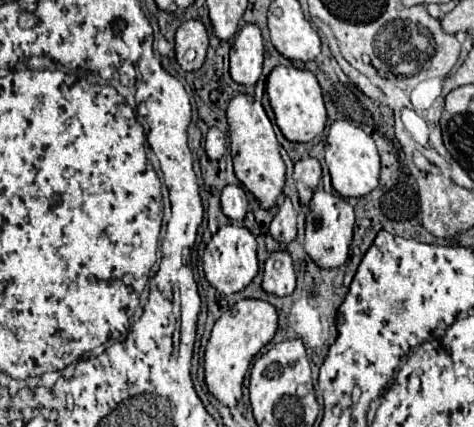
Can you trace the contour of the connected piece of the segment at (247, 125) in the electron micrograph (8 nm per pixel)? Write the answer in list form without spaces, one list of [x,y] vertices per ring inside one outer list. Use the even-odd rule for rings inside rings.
[[[237,94],[226,110],[229,122],[229,140],[231,140],[231,156],[235,164],[235,176],[241,184],[259,200],[261,208],[273,208],[277,196],[285,186],[285,162],[279,154],[279,142],[273,132],[273,124],[265,114],[259,100],[249,94]]]

